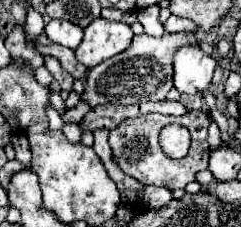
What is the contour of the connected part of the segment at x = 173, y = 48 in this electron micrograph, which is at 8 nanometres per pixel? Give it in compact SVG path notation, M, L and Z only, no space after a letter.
M194 31L180 33L164 33L162 37L150 37L146 33L134 35L130 47L116 55L114 59L106 59L98 67L92 67L86 81L86 91L82 95L90 107L106 105L106 103L142 103L142 101L162 101L172 89L172 73L174 73L174 55L184 45L198 45Z

